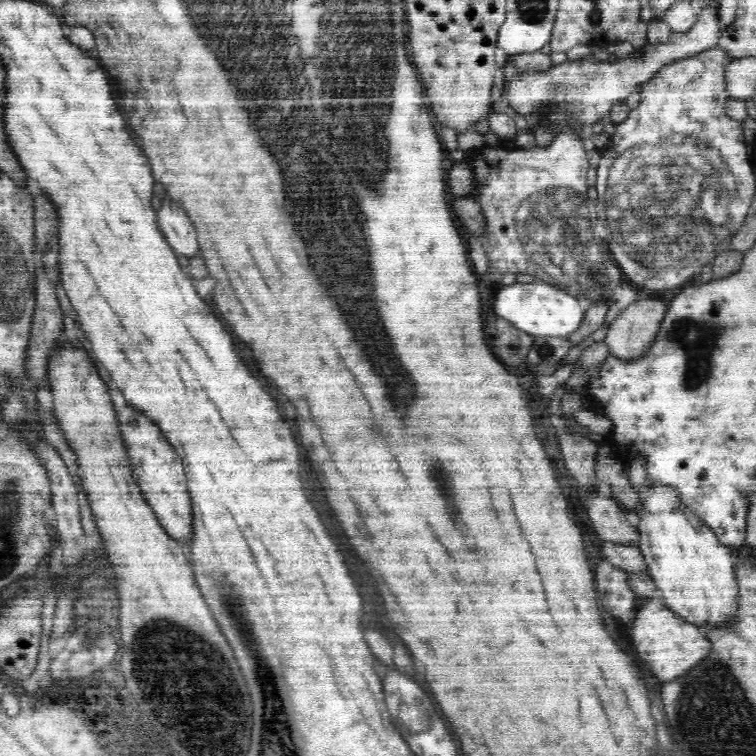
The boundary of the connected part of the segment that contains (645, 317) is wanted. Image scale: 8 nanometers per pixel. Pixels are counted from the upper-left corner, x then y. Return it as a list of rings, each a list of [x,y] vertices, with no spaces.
[[[645,296],[640,303],[632,303],[627,306],[621,317],[613,320],[608,327],[605,337],[605,345],[613,353],[615,358],[633,359],[640,358],[646,349],[649,349],[655,341],[659,325],[662,324],[663,317],[666,314],[666,303],[660,299],[651,299]]]

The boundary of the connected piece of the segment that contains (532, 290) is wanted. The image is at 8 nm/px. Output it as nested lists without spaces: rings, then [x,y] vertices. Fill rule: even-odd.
[[[538,279],[532,284],[501,285],[494,300],[496,316],[508,320],[518,330],[524,330],[532,336],[566,336],[572,334],[585,317],[578,297],[560,289],[556,283]]]

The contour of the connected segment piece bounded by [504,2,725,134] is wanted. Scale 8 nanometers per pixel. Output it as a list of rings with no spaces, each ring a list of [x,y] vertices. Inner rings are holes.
[[[713,2],[699,4],[697,19],[686,32],[672,33],[667,41],[662,44],[646,46],[640,54],[628,55],[622,58],[618,64],[608,62],[596,62],[595,58],[581,58],[567,60],[554,65],[550,70],[530,73],[525,69],[520,70],[509,80],[504,97],[510,107],[516,113],[522,114],[527,120],[527,130],[536,128],[554,131],[554,134],[562,134],[566,130],[580,130],[583,132],[588,126],[598,125],[604,114],[620,100],[624,100],[628,94],[636,92],[653,79],[653,76],[662,71],[670,63],[685,59],[687,56],[697,55],[699,52],[711,49],[718,45],[725,26],[718,16],[718,4]],[[584,62],[592,62],[598,68],[598,74],[590,80],[582,74],[580,66]]]

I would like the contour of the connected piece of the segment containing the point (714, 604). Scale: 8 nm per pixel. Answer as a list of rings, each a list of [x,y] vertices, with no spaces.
[[[644,485],[644,492],[639,492],[639,505],[637,506],[636,514],[638,515],[639,522],[637,526],[637,531],[639,534],[637,546],[642,551],[642,556],[645,558],[647,568],[647,574],[652,580],[656,583],[656,587],[662,591],[663,600],[665,605],[672,611],[674,614],[678,615],[678,618],[682,618],[687,623],[694,624],[695,627],[706,627],[707,629],[726,629],[731,627],[736,627],[739,622],[738,617],[738,592],[740,591],[740,586],[737,583],[737,574],[736,574],[736,565],[735,565],[735,556],[730,552],[729,548],[722,546],[722,543],[718,542],[718,539],[715,538],[712,534],[710,527],[705,526],[695,516],[694,510],[689,510],[686,506],[683,506],[682,502],[678,502],[677,496],[675,496],[674,490],[671,488],[666,488],[666,486],[654,486],[654,488],[646,487]]]

